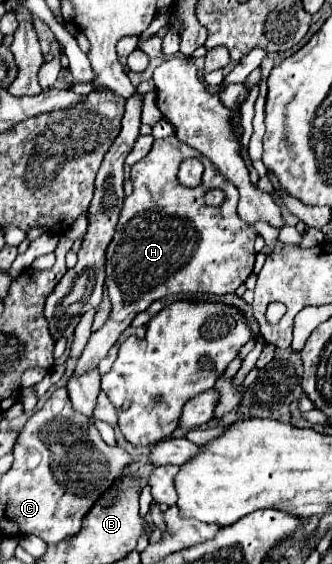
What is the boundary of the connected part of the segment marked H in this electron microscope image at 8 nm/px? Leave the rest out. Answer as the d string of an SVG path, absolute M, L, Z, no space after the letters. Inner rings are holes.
M176 135L154 139L152 151L132 167L132 183L134 183L134 193L124 199L116 235L106 253L106 287L108 287L110 301L112 301L110 319L104 323L102 329L92 333L88 345L84 347L82 357L76 363L74 375L96 369L98 363L108 355L110 347L116 343L120 333L132 323L136 313L144 311L152 301L164 299L176 293L216 293L216 295L234 293L248 279L254 267L256 233L236 213L238 189L230 181L222 179L216 165L208 157L204 157L196 149L190 149L186 143L178 141ZM188 157L196 157L204 165L202 183L198 187L184 187L178 181L178 167ZM212 187L220 187L226 193L224 205L210 207L204 203L204 193Z

